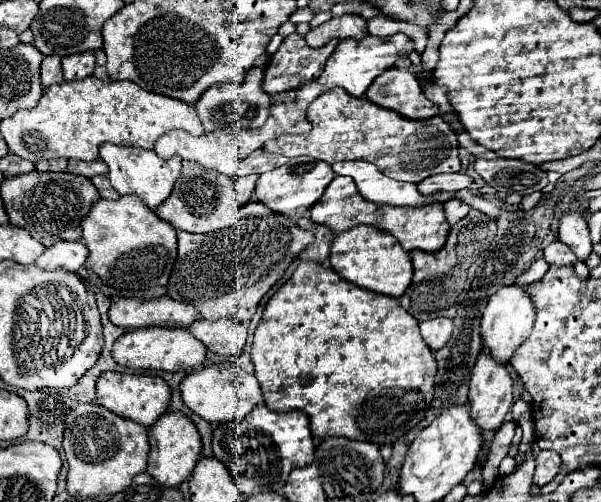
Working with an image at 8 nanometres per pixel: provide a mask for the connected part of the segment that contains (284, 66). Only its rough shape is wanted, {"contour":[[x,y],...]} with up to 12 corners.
{"contour":[[290,34],[264,70],[274,96],[316,78],[336,46]]}

